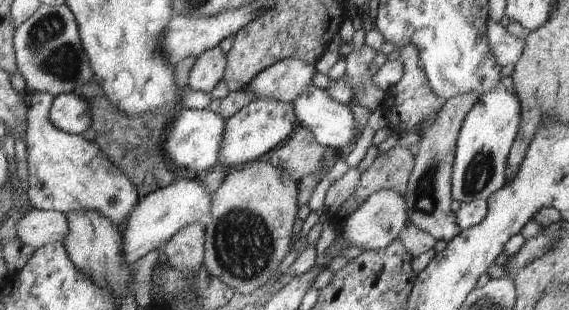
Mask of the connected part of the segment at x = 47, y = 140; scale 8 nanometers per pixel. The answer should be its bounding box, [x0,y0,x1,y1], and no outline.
[24,93,140,228]

